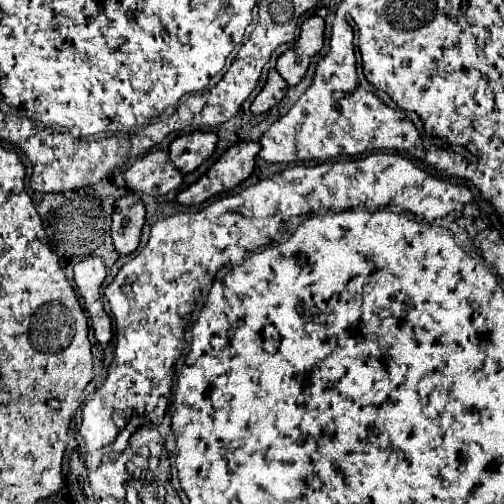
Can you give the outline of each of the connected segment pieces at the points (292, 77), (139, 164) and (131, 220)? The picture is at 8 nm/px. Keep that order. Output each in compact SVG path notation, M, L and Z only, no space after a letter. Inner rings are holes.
M319 16L307 18L301 24L301 34L299 34L299 40L295 42L295 46L279 56L275 68L289 86L295 86L301 82L311 58L321 50L323 28L325 28L323 18L319 18Z
M153 150L133 162L133 166L125 172L125 182L135 192L163 196L181 186L183 174L171 164L167 152Z
M127 194L115 202L111 238L117 254L135 252L141 240L143 224L145 224L145 206L135 194Z

